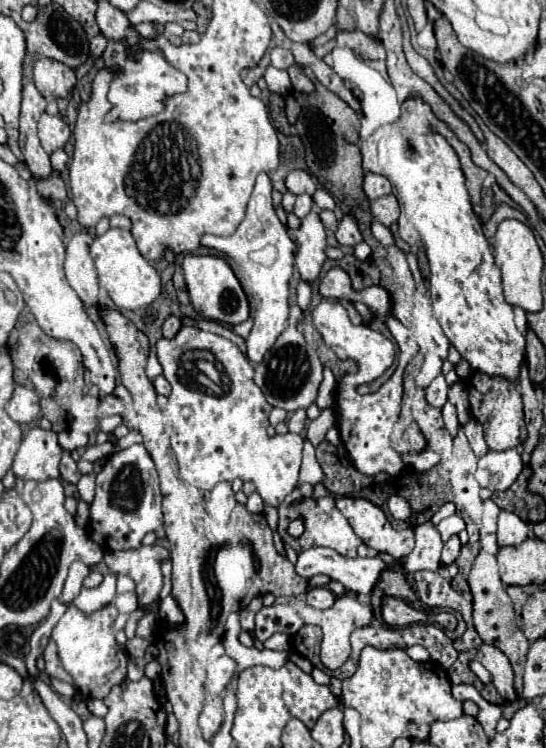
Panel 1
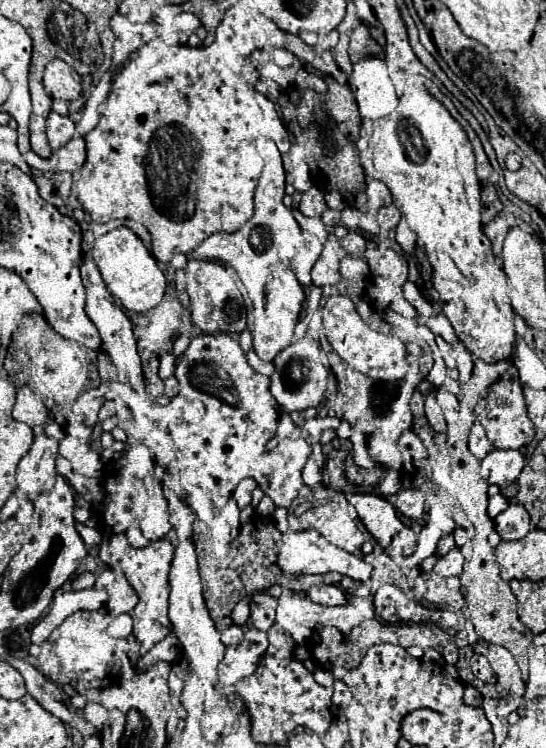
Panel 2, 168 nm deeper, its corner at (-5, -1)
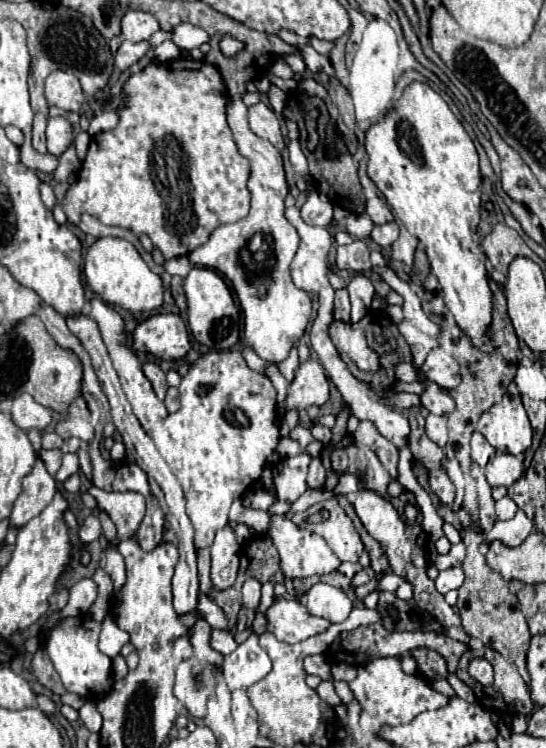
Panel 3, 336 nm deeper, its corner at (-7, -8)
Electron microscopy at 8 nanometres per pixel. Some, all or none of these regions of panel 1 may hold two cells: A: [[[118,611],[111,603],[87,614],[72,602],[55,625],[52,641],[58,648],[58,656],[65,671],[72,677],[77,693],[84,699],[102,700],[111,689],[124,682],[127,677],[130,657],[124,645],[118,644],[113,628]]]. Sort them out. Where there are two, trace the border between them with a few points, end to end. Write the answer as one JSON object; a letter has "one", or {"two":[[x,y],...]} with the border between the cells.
{"A":"one"}

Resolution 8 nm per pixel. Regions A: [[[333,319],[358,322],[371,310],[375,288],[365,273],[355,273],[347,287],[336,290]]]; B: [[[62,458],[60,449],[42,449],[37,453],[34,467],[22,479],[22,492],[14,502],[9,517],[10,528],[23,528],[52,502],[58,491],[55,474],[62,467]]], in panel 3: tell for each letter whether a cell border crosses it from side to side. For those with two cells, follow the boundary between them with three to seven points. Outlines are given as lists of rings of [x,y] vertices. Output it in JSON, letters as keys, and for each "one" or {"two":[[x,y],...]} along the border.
{"A":{"two":[[347,287],[350,304],[351,320]]},"B":{"two":[[37,457],[41,459],[45,468],[54,477]]}}

